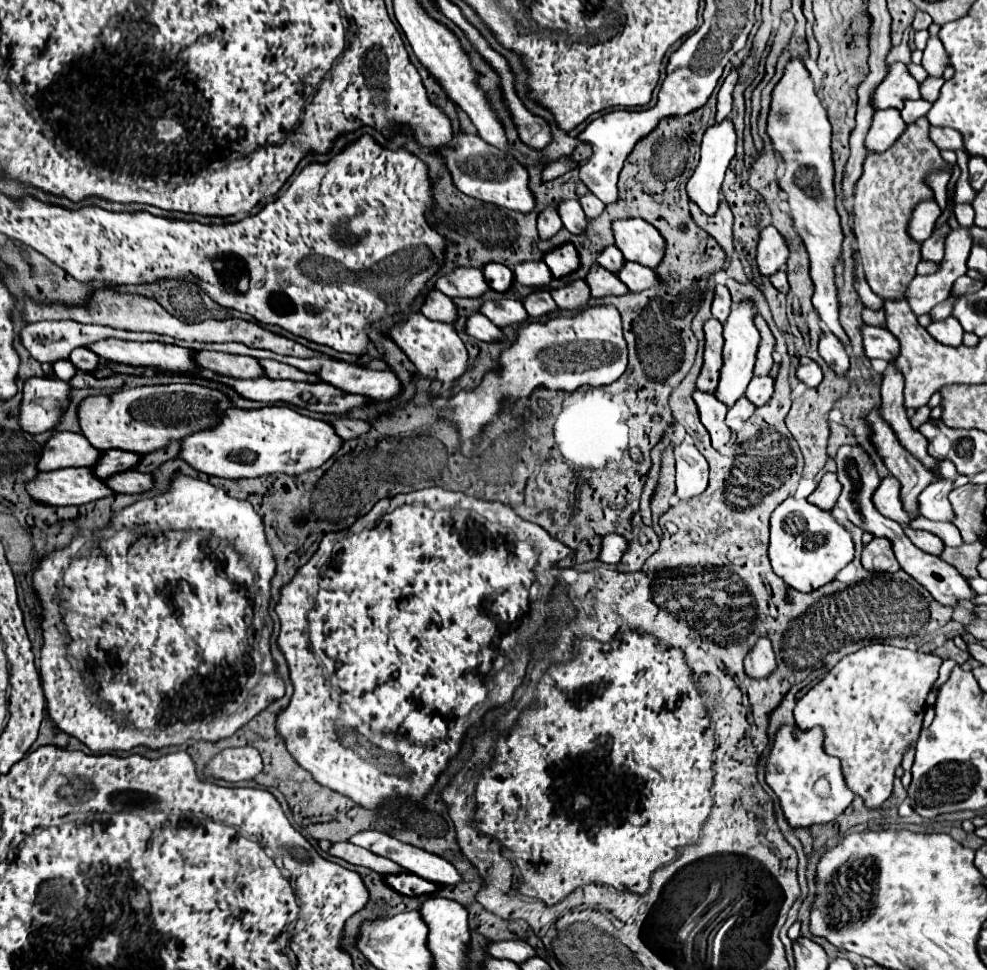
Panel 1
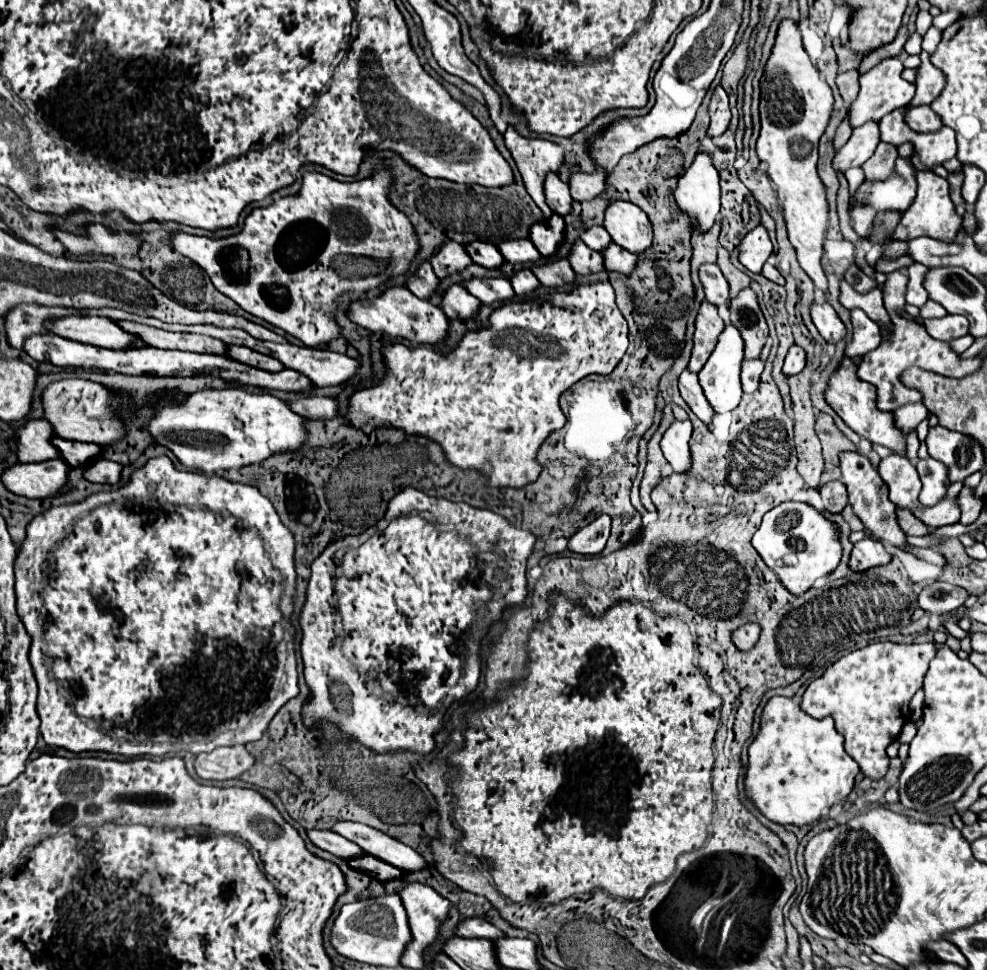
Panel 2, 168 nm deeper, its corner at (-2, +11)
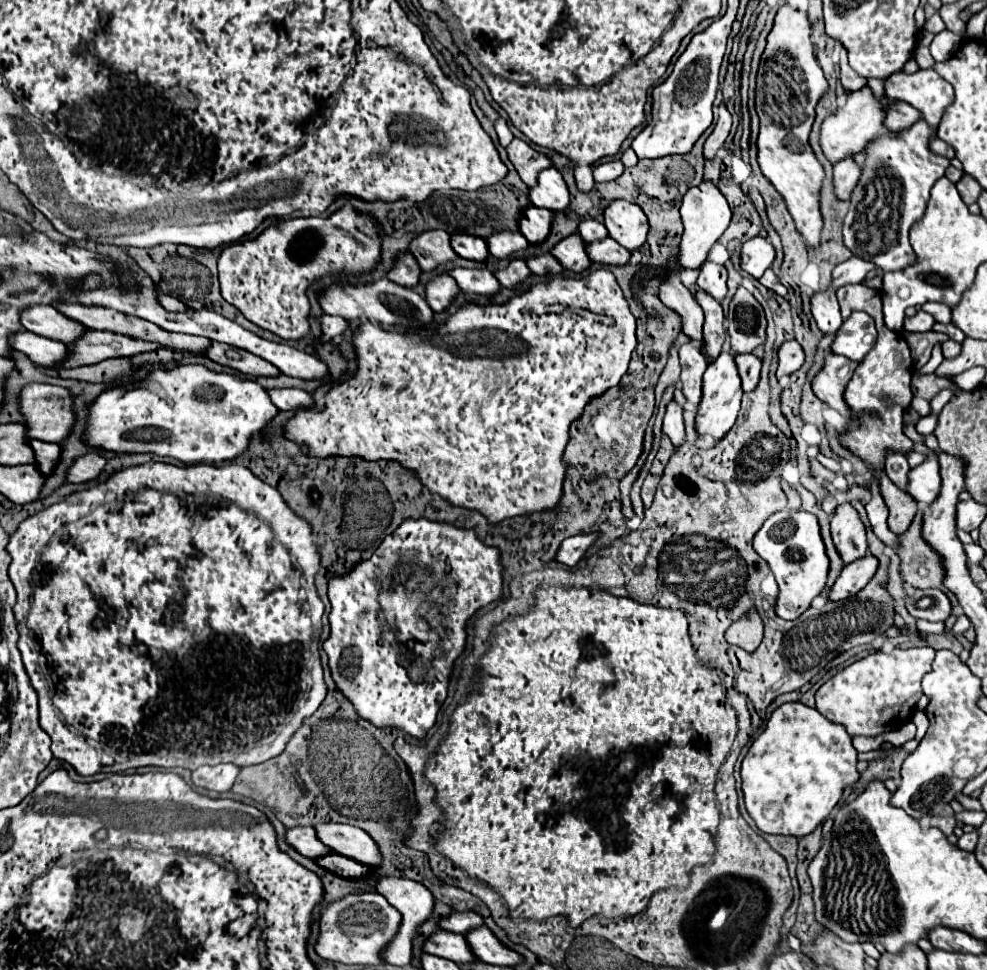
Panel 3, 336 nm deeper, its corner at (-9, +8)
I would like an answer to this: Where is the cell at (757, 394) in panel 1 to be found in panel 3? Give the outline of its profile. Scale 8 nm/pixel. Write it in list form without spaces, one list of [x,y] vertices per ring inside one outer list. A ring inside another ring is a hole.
[[[745,353],[745,355],[737,355],[735,357],[737,365],[739,365],[739,377],[743,381],[743,391],[749,393],[757,387],[759,383],[759,371],[761,371],[761,361],[753,355],[753,353]]]

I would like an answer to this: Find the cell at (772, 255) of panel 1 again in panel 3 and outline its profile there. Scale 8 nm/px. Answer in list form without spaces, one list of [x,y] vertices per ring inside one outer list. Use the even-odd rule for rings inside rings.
[[[753,237],[751,241],[743,243],[741,249],[741,269],[747,271],[751,277],[759,279],[773,263],[775,249],[767,237]]]

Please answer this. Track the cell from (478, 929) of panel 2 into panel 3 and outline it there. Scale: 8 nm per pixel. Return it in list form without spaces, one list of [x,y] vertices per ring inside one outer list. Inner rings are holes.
[[[465,911],[465,913],[451,913],[449,917],[445,917],[441,923],[441,929],[445,931],[451,931],[451,933],[469,933],[471,929],[477,929],[483,925],[483,917],[477,915],[477,913],[471,913],[471,911]]]

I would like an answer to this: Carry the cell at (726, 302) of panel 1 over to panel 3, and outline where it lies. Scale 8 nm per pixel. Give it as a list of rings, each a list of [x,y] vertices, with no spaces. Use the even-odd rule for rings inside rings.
[[[705,261],[701,265],[701,273],[697,277],[699,289],[707,291],[717,301],[723,301],[727,295],[727,269],[723,265]]]

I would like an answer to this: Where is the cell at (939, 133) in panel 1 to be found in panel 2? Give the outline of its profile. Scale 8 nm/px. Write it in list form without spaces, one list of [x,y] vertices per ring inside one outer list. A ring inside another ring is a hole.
[[[912,106],[904,114],[904,122],[914,130],[914,132],[932,132],[942,126],[940,118],[932,112],[930,106]]]

